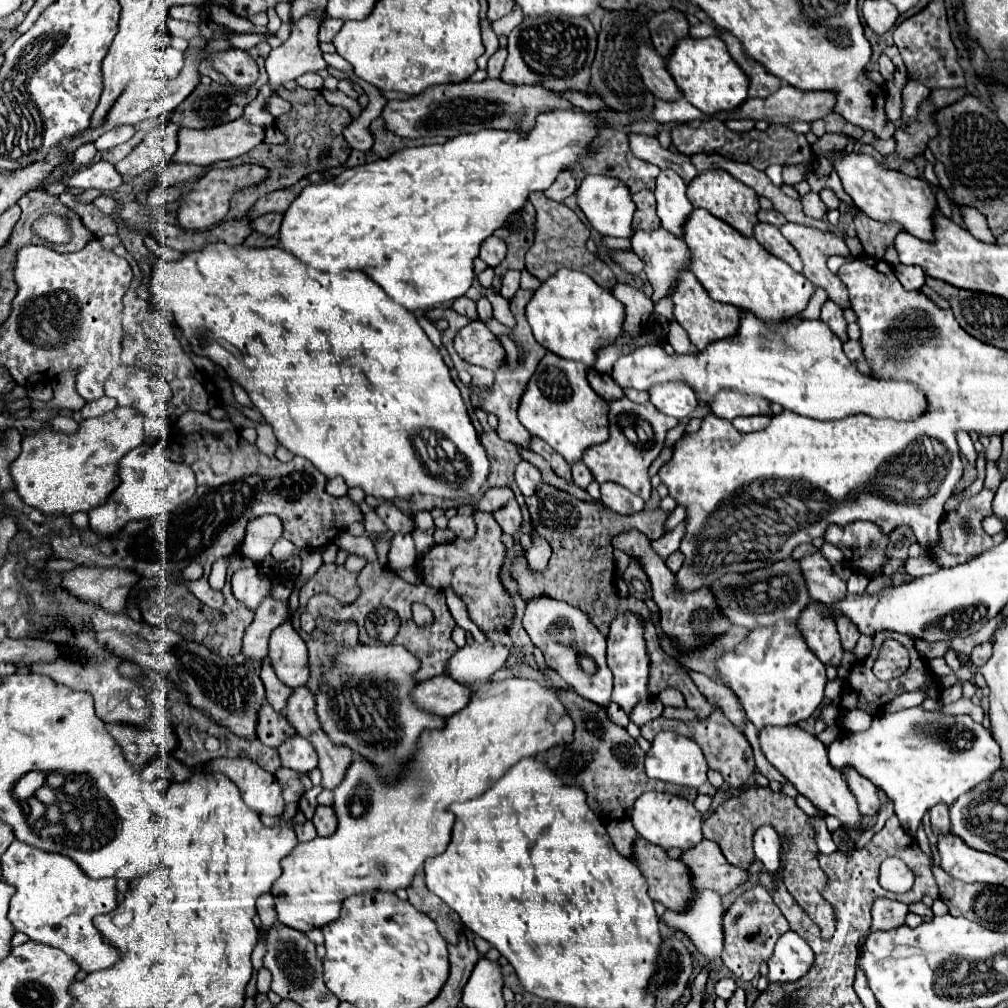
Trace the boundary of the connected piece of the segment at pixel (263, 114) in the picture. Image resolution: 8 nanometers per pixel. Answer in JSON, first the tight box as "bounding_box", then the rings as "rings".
{"bounding_box":[242,84,276,128],"rings":[[[266,84],[266,86],[262,86],[262,88],[260,88],[260,92],[258,92],[258,98],[256,98],[256,100],[252,100],[252,102],[244,108],[242,118],[246,118],[248,122],[252,122],[252,124],[256,124],[256,126],[264,126],[264,128],[272,126],[276,118],[266,110],[266,102],[268,102],[268,98],[270,98],[270,96],[272,96],[270,86],[268,86],[268,84]]]}

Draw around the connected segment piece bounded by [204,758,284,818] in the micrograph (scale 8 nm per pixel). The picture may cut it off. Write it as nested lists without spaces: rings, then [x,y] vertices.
[[[216,758],[204,767],[205,772],[226,774],[242,792],[248,808],[258,814],[280,818],[284,810],[282,784],[274,774],[256,766],[248,758]]]

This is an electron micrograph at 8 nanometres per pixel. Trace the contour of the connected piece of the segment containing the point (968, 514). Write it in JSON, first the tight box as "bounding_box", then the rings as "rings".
{"bounding_box":[930,488,1006,568],"rings":[[[984,488],[984,490],[978,492],[976,496],[964,500],[954,512],[950,512],[950,514],[944,516],[944,520],[942,520],[942,524],[940,524],[940,540],[938,540],[938,544],[936,544],[936,546],[932,548],[932,552],[930,552],[930,556],[932,556],[934,562],[938,562],[938,564],[944,566],[944,568],[951,568],[960,563],[964,563],[964,561],[969,560],[968,558],[974,558],[974,556],[982,554],[986,548],[992,548],[992,546],[1000,544],[1000,542],[1006,538],[1004,534],[988,536],[988,534],[984,534],[984,530],[982,530],[982,526],[980,526],[980,522],[982,522],[986,516],[992,514],[992,508],[990,508],[992,498],[994,498],[994,492],[988,490],[988,488]]]}

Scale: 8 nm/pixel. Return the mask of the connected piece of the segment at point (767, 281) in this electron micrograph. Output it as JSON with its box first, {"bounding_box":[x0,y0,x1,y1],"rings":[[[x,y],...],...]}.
{"bounding_box":[682,208,814,322],"rings":[[[704,208],[692,210],[682,226],[682,234],[690,248],[688,270],[700,280],[714,300],[728,302],[774,322],[790,318],[806,308],[814,292],[814,284],[800,272],[794,272],[782,258],[778,260],[774,254],[764,250],[756,238],[742,236]]]}

